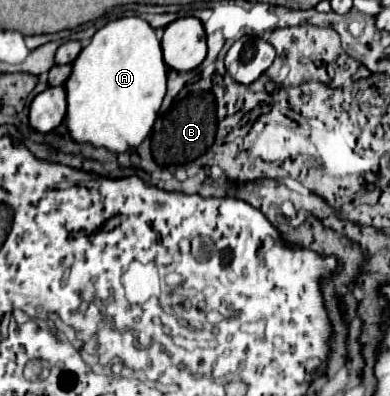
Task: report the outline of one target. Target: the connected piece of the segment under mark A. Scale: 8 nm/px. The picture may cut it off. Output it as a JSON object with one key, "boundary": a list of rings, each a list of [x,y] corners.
{"boundary":[[[123,17],[103,25],[87,47],[81,49],[79,57],[71,65],[71,75],[65,83],[67,93],[67,115],[65,125],[69,135],[77,143],[89,143],[93,147],[105,147],[111,153],[125,153],[139,147],[149,135],[161,101],[167,91],[167,67],[161,57],[161,43],[155,29],[141,17]]]}

